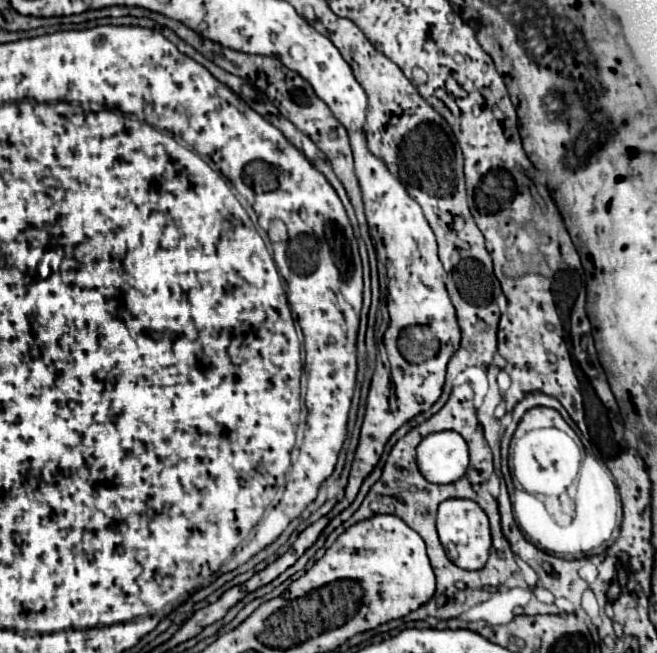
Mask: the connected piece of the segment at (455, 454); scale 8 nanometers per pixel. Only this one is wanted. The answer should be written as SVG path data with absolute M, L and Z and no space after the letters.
M454 430L426 436L416 450L418 466L468 466L468 446Z

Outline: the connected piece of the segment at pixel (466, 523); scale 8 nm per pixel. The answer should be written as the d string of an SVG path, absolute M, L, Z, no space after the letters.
M450 498L438 506L438 536L440 542L448 554L448 558L464 570L480 570L486 560L488 560L488 550L490 550L490 526L488 526L488 516L486 512L472 500L460 500L460 498Z

